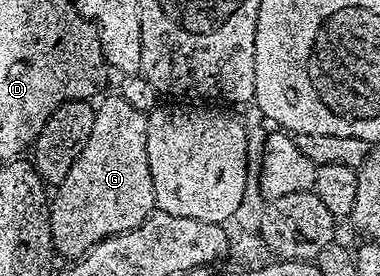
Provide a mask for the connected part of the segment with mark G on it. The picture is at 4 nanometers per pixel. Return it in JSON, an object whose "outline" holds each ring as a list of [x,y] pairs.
{"outline":[[[111,95],[107,101],[97,102],[92,123],[92,135],[88,135],[88,143],[84,143],[84,151],[72,163],[72,171],[64,179],[64,183],[56,186],[55,195],[49,202],[50,237],[54,248],[69,259],[85,257],[94,245],[100,244],[106,237],[115,237],[129,229],[134,229],[144,219],[155,212],[154,184],[152,171],[148,167],[148,143],[146,142],[147,114],[136,111],[132,103],[124,103],[124,99]]]}

